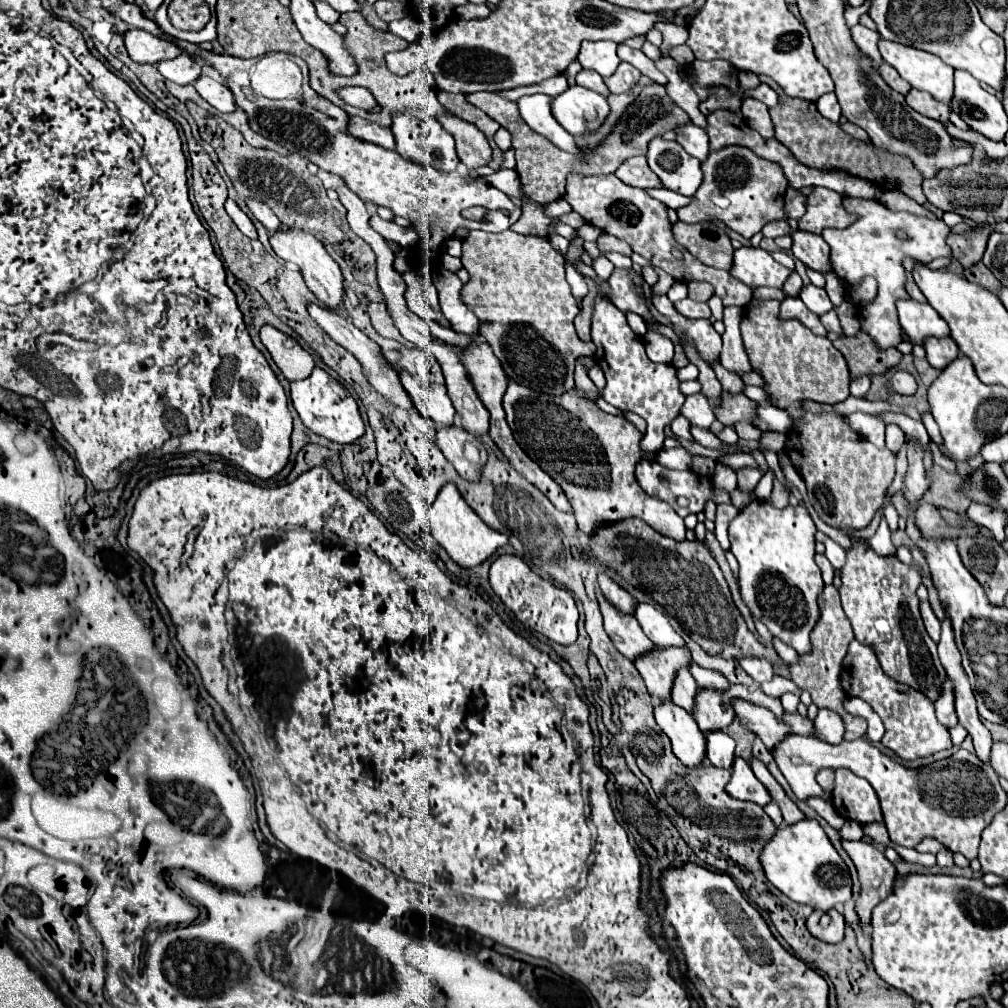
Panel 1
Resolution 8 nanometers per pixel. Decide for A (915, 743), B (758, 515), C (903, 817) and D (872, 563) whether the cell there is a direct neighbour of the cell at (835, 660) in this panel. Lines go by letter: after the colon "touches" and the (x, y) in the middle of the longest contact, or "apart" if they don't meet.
A: touches (841, 670)
B: touches (815, 622)
C: touches (852, 739)
D: touches (845, 614)

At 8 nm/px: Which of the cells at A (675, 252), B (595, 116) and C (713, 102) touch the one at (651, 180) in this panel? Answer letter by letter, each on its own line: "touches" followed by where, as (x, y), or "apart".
A: touches (626, 183)
B: apart
C: apart

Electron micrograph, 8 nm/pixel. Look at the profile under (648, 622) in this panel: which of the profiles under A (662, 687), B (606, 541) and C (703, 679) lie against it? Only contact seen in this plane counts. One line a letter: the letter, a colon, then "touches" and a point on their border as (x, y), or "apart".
A: touches (669, 646)
B: touches (663, 611)
C: apart

